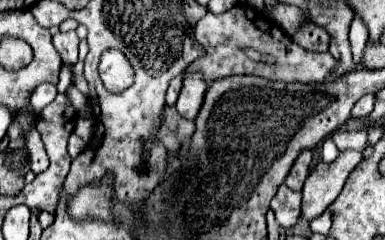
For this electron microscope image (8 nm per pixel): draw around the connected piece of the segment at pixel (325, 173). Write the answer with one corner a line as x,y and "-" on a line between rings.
346,149
332,163
318,163
302,189
302,219
312,221
338,197
346,179
362,161
362,151

